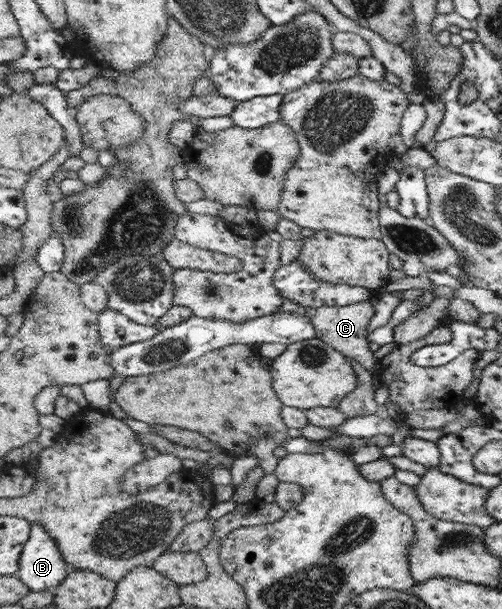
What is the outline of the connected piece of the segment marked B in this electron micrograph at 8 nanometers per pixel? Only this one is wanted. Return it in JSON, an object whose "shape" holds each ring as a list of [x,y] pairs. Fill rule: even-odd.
{"shape":[[[33,522],[30,541],[22,554],[22,569],[17,576],[21,577],[33,591],[56,590],[65,582],[71,571],[72,568],[66,561],[59,543],[51,536],[50,531],[44,524]]]}

